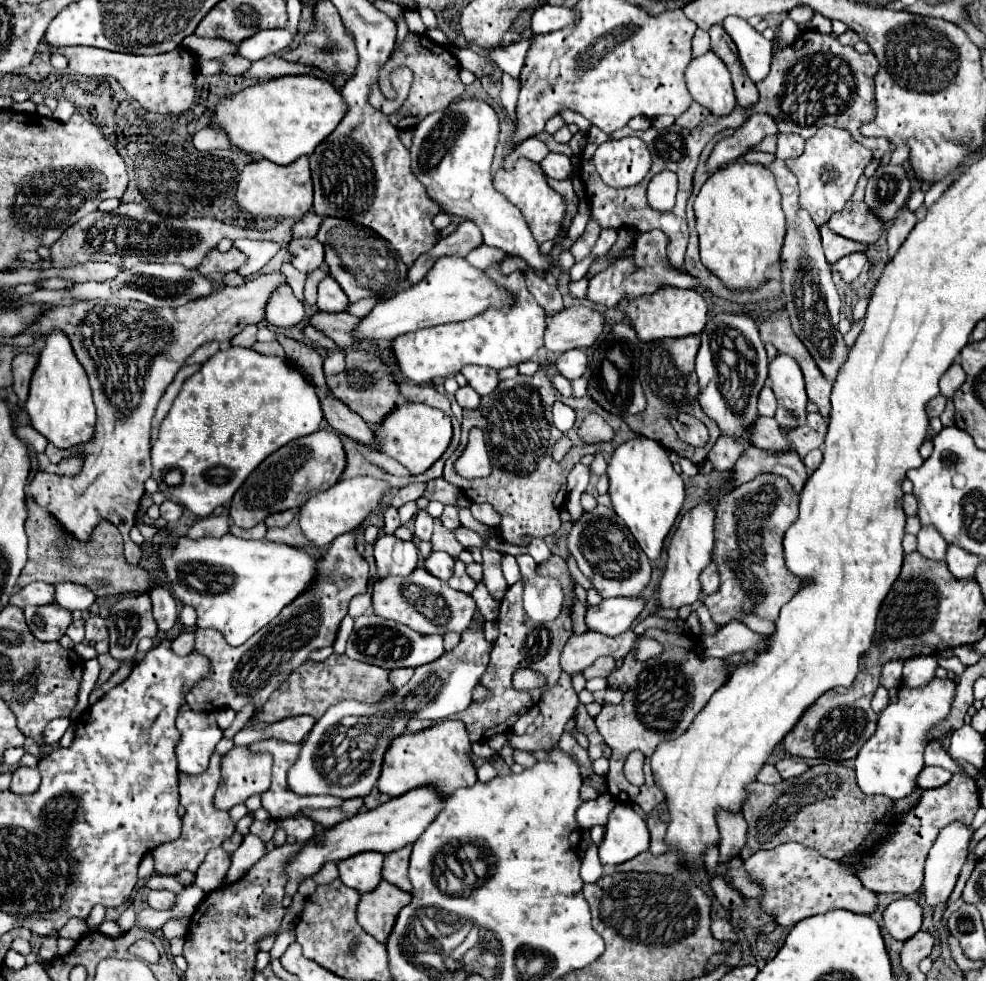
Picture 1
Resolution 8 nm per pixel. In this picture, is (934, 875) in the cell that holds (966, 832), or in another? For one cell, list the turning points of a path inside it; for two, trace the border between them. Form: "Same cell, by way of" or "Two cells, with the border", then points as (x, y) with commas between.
Same cell, by way of (943, 853)

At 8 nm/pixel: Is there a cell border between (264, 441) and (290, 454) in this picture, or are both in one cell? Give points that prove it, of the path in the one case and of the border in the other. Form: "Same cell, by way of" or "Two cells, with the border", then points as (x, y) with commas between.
Two cells, with the border (247, 477), (269, 455), (278, 451), (287, 443), (322, 430)

